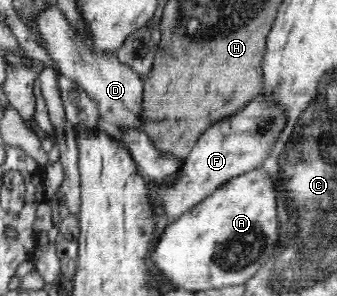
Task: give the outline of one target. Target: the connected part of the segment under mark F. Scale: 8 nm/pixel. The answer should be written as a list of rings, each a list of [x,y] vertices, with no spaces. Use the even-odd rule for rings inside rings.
[[[266,95],[251,99],[241,111],[211,123],[199,136],[195,147],[183,161],[181,175],[170,185],[160,185],[159,205],[171,221],[184,215],[191,208],[203,202],[223,183],[231,181],[237,175],[249,173],[260,167],[269,155],[273,142],[277,139],[286,122],[285,110],[272,103]]]

